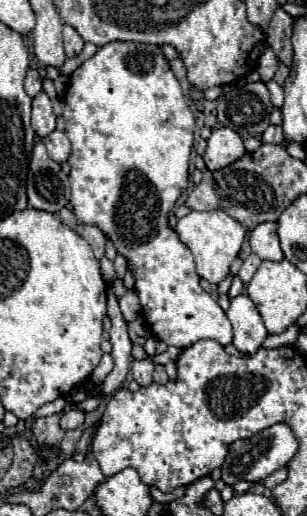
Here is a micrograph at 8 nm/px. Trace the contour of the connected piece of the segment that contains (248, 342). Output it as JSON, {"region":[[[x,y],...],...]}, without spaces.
{"region":[[[238,295],[230,301],[226,315],[234,329],[232,345],[244,355],[254,355],[268,335],[256,305],[250,301],[248,295]]]}

